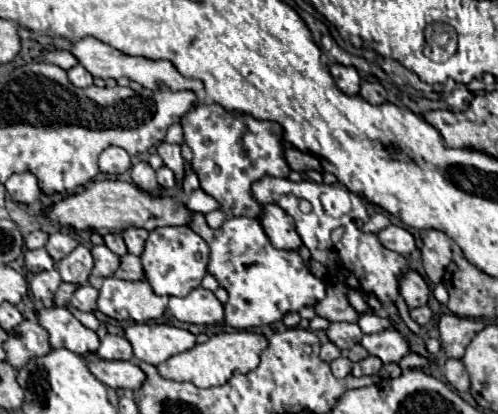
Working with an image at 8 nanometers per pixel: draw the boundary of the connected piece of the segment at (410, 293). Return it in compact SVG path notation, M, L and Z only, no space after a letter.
M410 270L400 280L400 296L404 298L408 308L426 306L428 294L430 294L430 288L428 288L428 284L422 280L422 276L418 272Z

